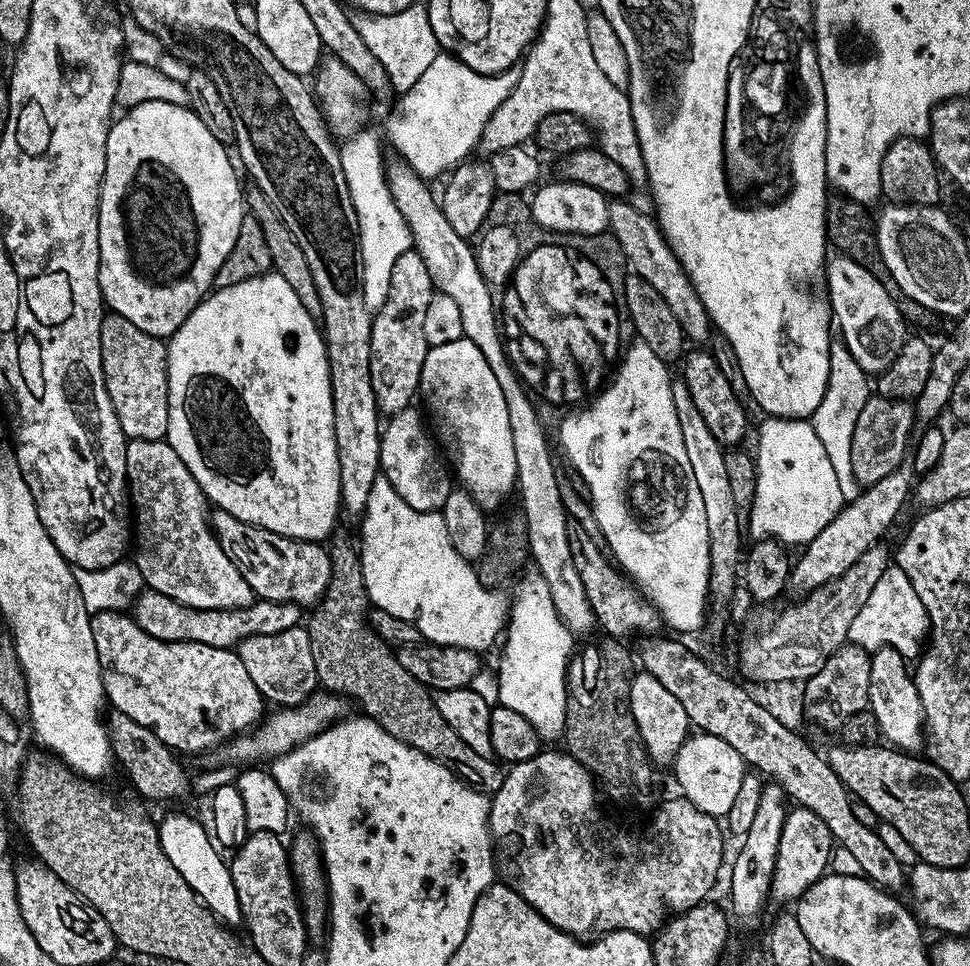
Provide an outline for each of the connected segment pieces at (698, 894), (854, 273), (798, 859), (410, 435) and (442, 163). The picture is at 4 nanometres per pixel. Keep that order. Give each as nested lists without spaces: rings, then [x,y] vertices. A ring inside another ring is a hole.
[[[541,750],[528,761],[513,763],[505,771],[500,789],[491,793],[488,806],[488,831],[492,834],[494,868],[499,879],[542,914],[546,922],[581,942],[618,930],[652,934],[669,913],[684,912],[695,904],[705,903],[724,860],[725,833],[721,821],[686,799],[668,798],[651,813],[648,828],[627,832],[604,817],[596,786],[597,781],[588,768],[564,750]]]
[[[836,254],[833,260],[831,257],[826,264],[826,300],[835,323],[837,320],[844,331],[844,347],[850,350],[864,372],[879,374],[886,370],[886,366],[890,366],[890,362],[894,362],[894,358],[898,358],[898,350],[902,350],[906,331],[904,316],[895,298],[888,293],[889,285],[884,285],[868,267],[867,263],[853,256]]]
[[[793,807],[780,826],[776,861],[772,867],[771,899],[789,900],[789,902],[799,900],[800,895],[811,884],[821,880],[829,871],[832,846],[834,847],[834,839],[827,823],[818,814],[814,814],[812,809]]]
[[[413,406],[387,417],[380,433],[380,470],[406,506],[414,506],[419,512],[440,512],[454,489],[454,476],[449,465],[444,465],[419,411]]]
[[[440,52],[424,74],[406,90],[402,113],[389,120],[386,132],[403,155],[401,157],[418,175],[425,180],[445,175],[477,151],[487,122],[513,92],[521,72],[521,67],[513,66],[504,72],[484,75],[451,53]]]

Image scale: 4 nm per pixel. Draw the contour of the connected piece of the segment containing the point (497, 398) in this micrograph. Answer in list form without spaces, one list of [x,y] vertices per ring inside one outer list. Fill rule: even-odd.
[[[468,339],[455,340],[454,342],[446,342],[442,346],[429,347],[426,354],[426,362],[422,366],[422,378],[420,379],[420,391],[419,395],[424,396],[423,407],[429,408],[432,411],[432,416],[441,424],[440,432],[448,439],[448,448],[456,455],[456,468],[454,464],[454,472],[458,477],[459,483],[474,497],[477,503],[484,510],[490,510],[490,508],[496,508],[508,495],[515,493],[518,488],[518,458],[516,457],[516,450],[514,446],[514,434],[512,433],[512,426],[510,424],[510,414],[506,404],[506,398],[503,396],[502,386],[499,385],[498,378],[495,377],[494,371],[490,368],[490,365],[486,358],[483,357],[482,351],[478,348],[474,342]]]

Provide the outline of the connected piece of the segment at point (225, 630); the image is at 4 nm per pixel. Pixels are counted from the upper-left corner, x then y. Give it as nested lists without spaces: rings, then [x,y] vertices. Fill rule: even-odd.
[[[145,590],[141,592],[134,605],[134,619],[146,634],[159,640],[170,642],[194,642],[215,648],[235,649],[246,638],[254,638],[260,634],[282,634],[282,630],[290,630],[301,623],[301,605],[277,600],[257,599],[246,608],[227,608],[226,610],[210,610],[209,608],[191,608],[179,604],[174,598],[163,596],[160,592]]]

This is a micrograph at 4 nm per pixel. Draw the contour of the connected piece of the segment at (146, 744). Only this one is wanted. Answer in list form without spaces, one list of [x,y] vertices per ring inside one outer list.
[[[115,710],[106,716],[108,736],[112,740],[112,754],[117,765],[124,767],[130,783],[145,801],[148,800],[180,800],[190,792],[190,775],[180,765],[181,757],[167,748],[146,726],[138,726],[134,718]]]

